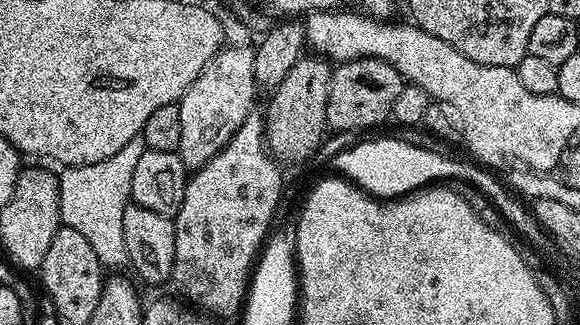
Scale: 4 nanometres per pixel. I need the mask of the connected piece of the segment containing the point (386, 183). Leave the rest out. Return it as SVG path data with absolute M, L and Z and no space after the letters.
M376 138L360 142L340 153L334 158L335 166L347 181L356 185L364 192L377 199L397 199L402 195L409 195L428 185L454 178L459 183L468 183L480 190L495 206L502 217L509 222L511 229L526 239L533 247L543 247L546 242L545 232L533 216L531 209L525 208L512 196L509 187L488 168L472 160L456 160L440 153L410 144L396 138Z

